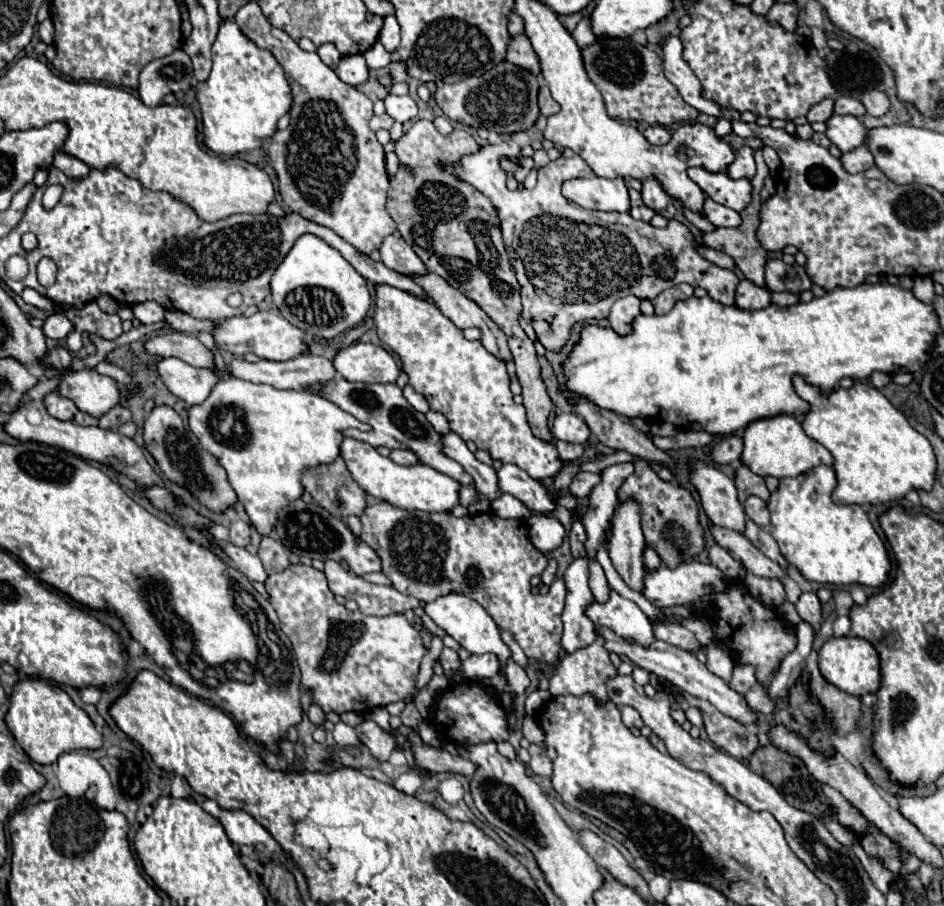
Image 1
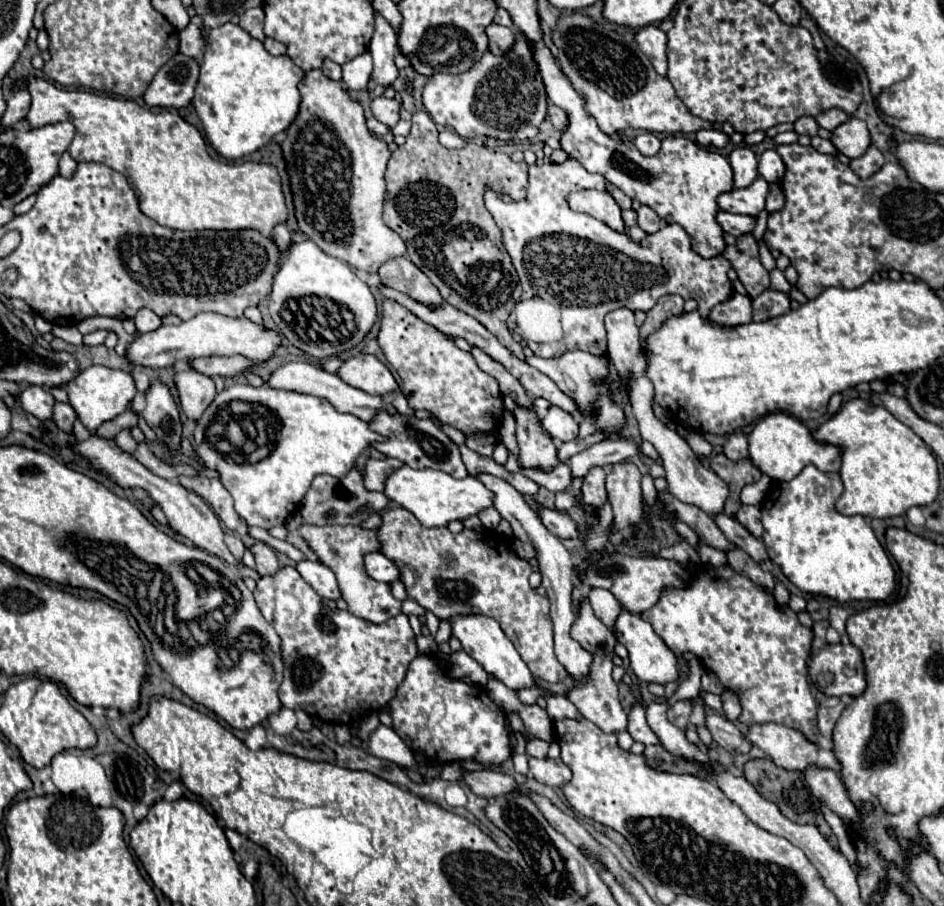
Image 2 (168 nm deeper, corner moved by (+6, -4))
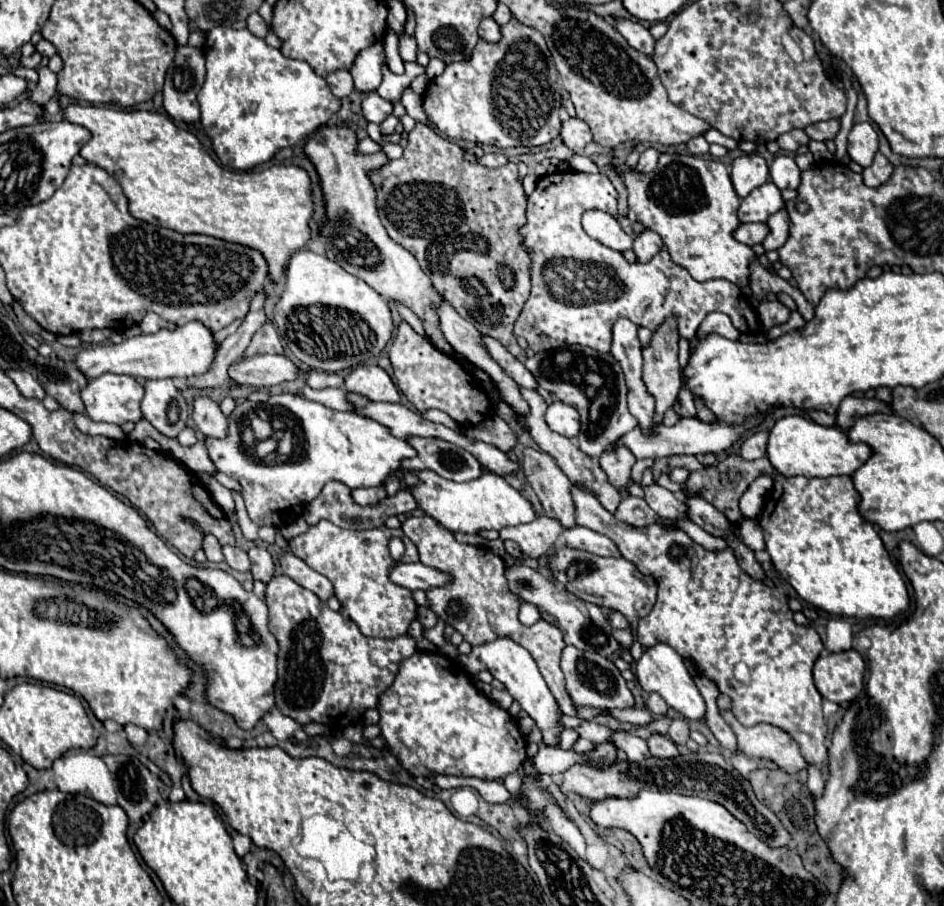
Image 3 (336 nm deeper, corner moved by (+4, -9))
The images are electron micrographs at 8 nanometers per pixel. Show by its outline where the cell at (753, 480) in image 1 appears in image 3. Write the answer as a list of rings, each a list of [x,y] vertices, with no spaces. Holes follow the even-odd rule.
[[[731,454],[727,456],[725,460],[721,460],[719,464],[715,466],[705,466],[697,472],[693,472],[689,476],[689,480],[683,484],[683,490],[685,494],[691,494],[691,496],[699,496],[703,500],[707,500],[709,504],[713,504],[719,512],[725,514],[725,518],[731,522],[731,524],[739,524],[741,522],[741,512],[739,512],[739,498],[745,494],[745,490],[749,488],[749,484],[761,476],[761,474],[767,474],[767,476],[773,476],[775,468],[771,466],[769,458],[759,458],[759,460],[743,460],[739,454]]]

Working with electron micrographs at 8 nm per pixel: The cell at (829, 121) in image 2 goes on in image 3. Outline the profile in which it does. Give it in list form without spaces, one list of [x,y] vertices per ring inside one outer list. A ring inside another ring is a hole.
[[[825,120],[825,122],[817,122],[805,128],[805,134],[811,140],[821,140],[821,142],[833,140],[837,132],[839,132],[839,120]]]

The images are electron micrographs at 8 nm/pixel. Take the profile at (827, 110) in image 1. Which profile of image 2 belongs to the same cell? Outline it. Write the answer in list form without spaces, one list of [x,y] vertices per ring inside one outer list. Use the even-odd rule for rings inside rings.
[[[801,117],[801,119],[797,119],[795,121],[795,131],[799,133],[799,135],[809,135],[809,137],[815,137],[817,135],[817,129],[819,129],[819,125],[817,125],[817,121],[815,121],[815,117]]]

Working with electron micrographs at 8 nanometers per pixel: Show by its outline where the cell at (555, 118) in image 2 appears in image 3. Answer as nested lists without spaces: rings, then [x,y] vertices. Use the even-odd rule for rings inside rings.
[[[563,114],[561,120],[563,120],[561,138],[563,138],[565,146],[571,148],[573,152],[581,152],[581,150],[593,140],[589,126],[587,126],[583,120],[571,118],[571,116],[567,116],[567,114]]]

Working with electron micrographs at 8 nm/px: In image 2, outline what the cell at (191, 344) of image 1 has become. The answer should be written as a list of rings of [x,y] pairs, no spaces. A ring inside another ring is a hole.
[[[235,355],[235,357],[197,357],[191,361],[191,369],[199,371],[207,377],[215,377],[215,375],[233,377],[233,375],[239,375],[245,369],[253,369],[253,367],[255,367],[255,363],[241,357],[241,355]]]

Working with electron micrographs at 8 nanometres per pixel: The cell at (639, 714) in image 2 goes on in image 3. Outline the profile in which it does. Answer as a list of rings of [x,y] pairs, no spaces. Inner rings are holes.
[[[655,734],[655,736],[651,736],[647,740],[647,744],[649,744],[649,750],[651,750],[651,754],[655,758],[675,758],[675,756],[679,756],[677,746],[669,738],[665,738],[665,736]]]

